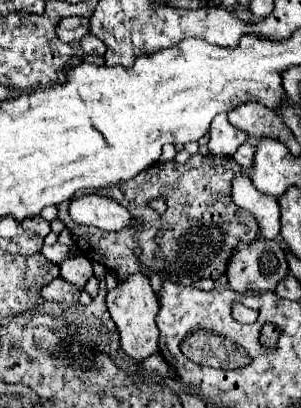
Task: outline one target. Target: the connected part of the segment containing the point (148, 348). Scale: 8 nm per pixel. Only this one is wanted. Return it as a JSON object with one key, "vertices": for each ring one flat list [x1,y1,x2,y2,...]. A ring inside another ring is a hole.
{"vertices":[[132,274,126,282,118,284,114,290,108,292,106,296,106,304,110,310,112,320,118,326,120,332,120,344,122,350,134,360,134,362,142,362,148,356,158,352,158,324,156,324,156,316,158,316,158,296,154,294,150,280,144,274]]}

